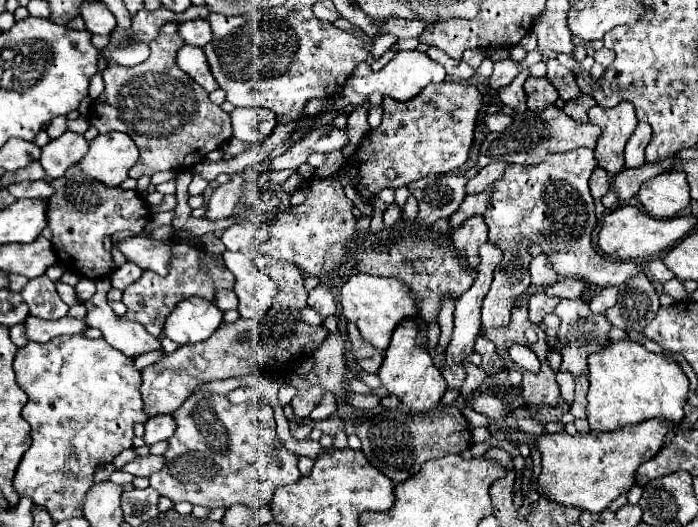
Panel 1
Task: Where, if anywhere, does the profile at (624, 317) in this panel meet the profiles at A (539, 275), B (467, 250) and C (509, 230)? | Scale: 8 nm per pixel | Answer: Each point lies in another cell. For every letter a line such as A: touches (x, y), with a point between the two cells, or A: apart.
A: apart
B: apart
C: touches (630, 278)

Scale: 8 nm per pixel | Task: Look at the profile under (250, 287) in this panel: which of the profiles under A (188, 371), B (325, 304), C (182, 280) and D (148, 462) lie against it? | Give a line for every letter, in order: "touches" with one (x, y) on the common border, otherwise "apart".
A: touches (263, 317)
B: apart
C: touches (233, 275)
D: apart

